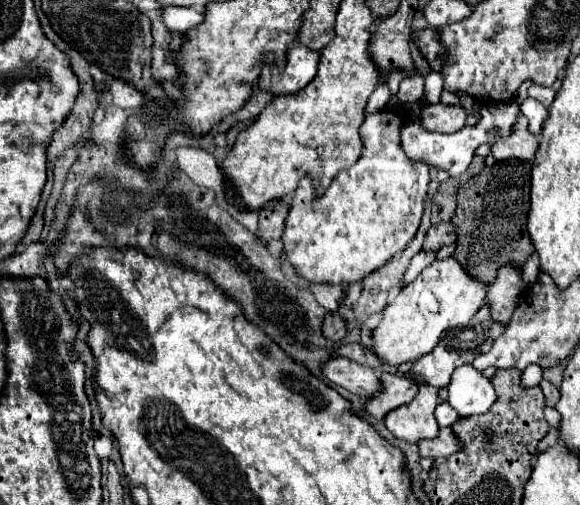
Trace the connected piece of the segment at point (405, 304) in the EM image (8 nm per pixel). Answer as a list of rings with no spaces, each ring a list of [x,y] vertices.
[[[452,256],[444,260],[436,260],[428,268],[420,272],[420,276],[406,284],[400,294],[384,308],[384,318],[378,328],[372,332],[374,352],[388,364],[400,366],[404,362],[416,362],[434,346],[438,344],[442,332],[466,326],[470,318],[484,306],[488,286],[478,280],[470,278],[466,270],[458,266],[458,260]]]

